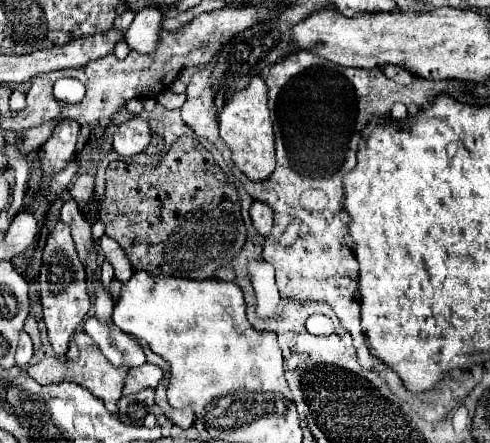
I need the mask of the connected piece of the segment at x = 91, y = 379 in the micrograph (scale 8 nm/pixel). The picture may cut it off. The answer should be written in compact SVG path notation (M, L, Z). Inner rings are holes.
M77 332L73 336L73 340L77 342L77 348L79 348L79 358L77 360L59 360L59 358L45 358L41 360L39 364L35 366L27 366L27 372L31 378L35 378L39 384L55 384L55 382L65 382L65 380L71 380L71 382L77 382L77 384L83 384L85 388L89 388L95 396L99 396L107 410L119 410L117 408L117 400L121 398L123 394L123 386L125 386L125 376L127 376L127 368L115 368L93 344L93 340L85 334L85 332Z

